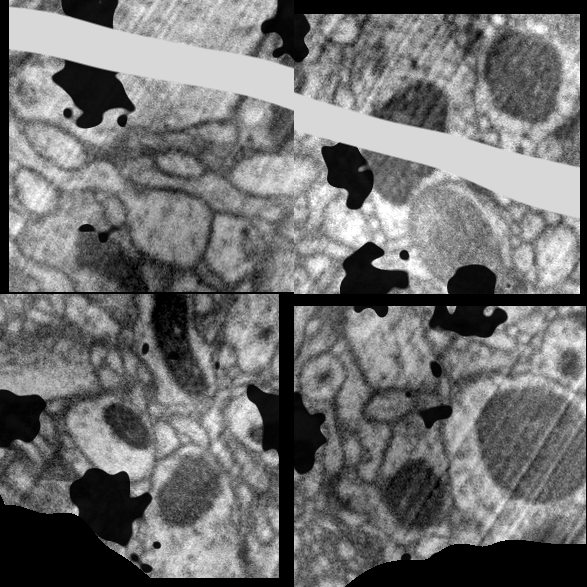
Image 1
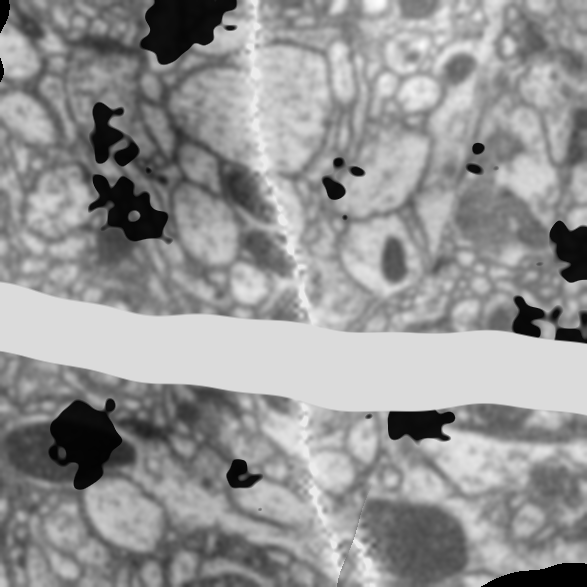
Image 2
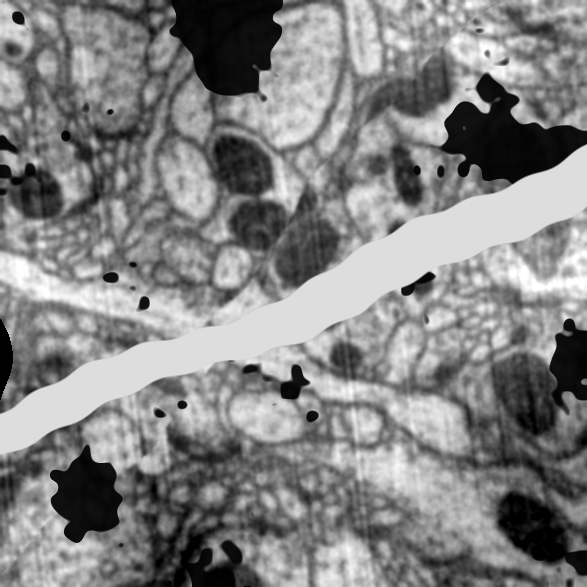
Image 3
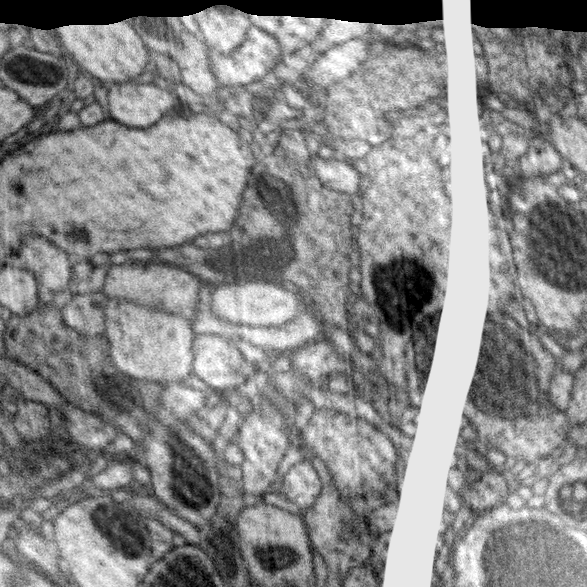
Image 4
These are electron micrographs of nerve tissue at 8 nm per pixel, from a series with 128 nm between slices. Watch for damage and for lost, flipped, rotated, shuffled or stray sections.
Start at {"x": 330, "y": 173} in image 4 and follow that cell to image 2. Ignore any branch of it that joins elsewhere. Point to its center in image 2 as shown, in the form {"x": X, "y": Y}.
{"x": 415, "y": 94}

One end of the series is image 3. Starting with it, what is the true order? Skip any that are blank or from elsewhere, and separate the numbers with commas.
3, 2, 1, 4

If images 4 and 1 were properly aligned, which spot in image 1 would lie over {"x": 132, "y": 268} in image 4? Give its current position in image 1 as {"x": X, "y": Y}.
{"x": 150, "y": 160}

